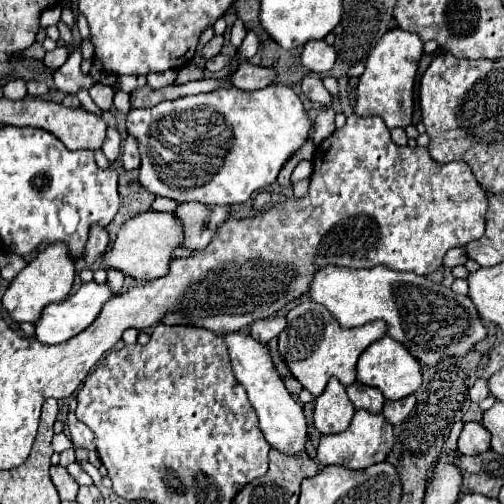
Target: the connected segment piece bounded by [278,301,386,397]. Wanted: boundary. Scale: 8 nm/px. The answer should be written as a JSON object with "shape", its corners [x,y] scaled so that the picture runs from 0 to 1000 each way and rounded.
{"shape":[[[603,597],[599,605],[583,609],[567,633],[571,633],[567,657],[560,657],[560,665],[552,669],[552,696],[560,712],[567,716],[571,732],[579,736],[579,744],[623,788],[639,784],[655,748],[671,748],[683,764],[702,760],[706,716],[714,700],[734,681],[766,665],[766,641],[754,641],[754,637],[738,637],[702,653],[683,653],[667,641],[655,617],[647,617],[635,601],[623,601],[623,597]]]}

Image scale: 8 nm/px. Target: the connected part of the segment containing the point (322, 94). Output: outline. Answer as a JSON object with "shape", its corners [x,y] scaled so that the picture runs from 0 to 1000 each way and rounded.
{"shape":[[[603,149],[599,153],[599,181],[615,200],[631,200],[631,204],[639,204],[647,212],[659,208],[659,188],[639,169],[635,149]]]}

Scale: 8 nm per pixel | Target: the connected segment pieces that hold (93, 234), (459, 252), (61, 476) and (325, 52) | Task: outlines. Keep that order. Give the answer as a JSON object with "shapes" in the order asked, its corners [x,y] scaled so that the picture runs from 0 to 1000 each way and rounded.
{"shapes":[[[[183,450],[183,454],[179,454],[179,466],[175,466],[175,482],[171,482],[167,502],[163,502],[167,518],[171,518],[175,526],[183,526],[183,522],[210,498],[210,486],[214,486],[214,482],[218,482],[214,458],[210,458],[206,450]]],[[[901,490],[901,494],[893,494],[889,502],[885,502],[885,510],[881,510],[881,526],[885,530],[905,530],[905,526],[921,526],[925,522],[925,498],[917,494],[917,490]]],[[[103,923],[99,927],[99,946],[111,962],[111,974],[119,982],[119,990],[131,994],[147,994],[151,978],[155,978],[155,958],[135,942],[135,935],[123,923]]],[[[611,81],[599,101],[599,133],[623,145],[651,145],[667,121],[667,97],[643,81]]]]}

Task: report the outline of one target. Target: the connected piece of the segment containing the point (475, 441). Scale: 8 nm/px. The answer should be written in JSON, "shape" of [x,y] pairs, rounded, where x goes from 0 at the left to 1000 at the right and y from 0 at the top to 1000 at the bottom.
{"shape":[[[921,839],[909,867],[909,899],[948,903],[972,891],[972,859],[956,839]]]}

